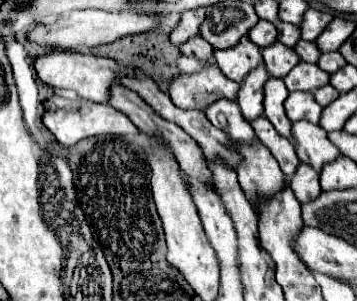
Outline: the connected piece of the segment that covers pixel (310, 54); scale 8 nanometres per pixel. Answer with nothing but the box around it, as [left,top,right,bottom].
[293,39,321,63]

